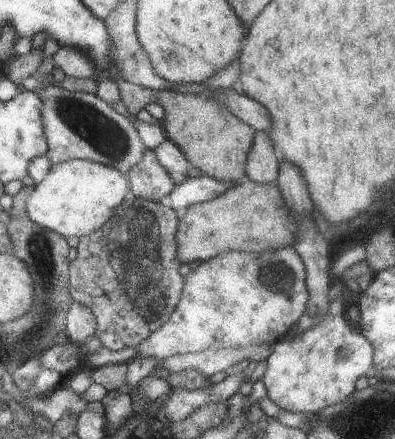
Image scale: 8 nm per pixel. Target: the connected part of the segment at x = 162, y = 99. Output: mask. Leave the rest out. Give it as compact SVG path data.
M117 79L117 90L129 116L135 117L140 110L145 109L147 104L153 102L161 106L164 116L160 125L166 139L177 146L180 154L187 160L188 166L199 170L201 176L229 182L232 185L238 184L245 178L245 162L256 132L247 124L231 116L225 108L199 95L178 94L162 89L133 86L119 79Z

